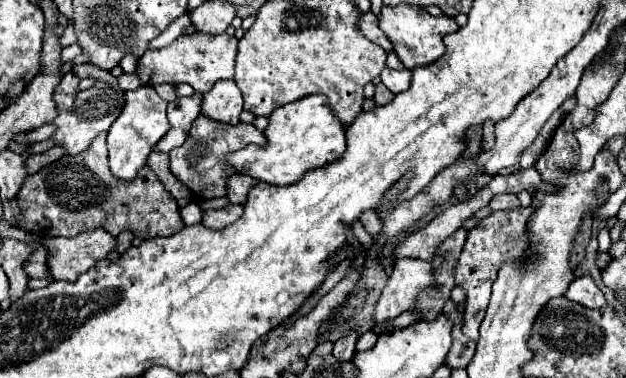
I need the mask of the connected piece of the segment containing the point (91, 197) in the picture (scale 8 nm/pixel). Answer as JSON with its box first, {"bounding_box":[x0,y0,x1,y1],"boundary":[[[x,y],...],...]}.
{"bounding_box":[16,133,184,239],"boundary":[[[106,133],[98,135],[86,151],[74,157],[64,155],[30,175],[30,179],[22,183],[16,201],[20,205],[16,225],[42,239],[76,237],[78,233],[96,227],[106,229],[114,237],[122,231],[132,231],[140,239],[150,239],[174,235],[184,227],[174,197],[162,187],[150,167],[142,167],[138,179],[130,179],[130,183],[110,175],[110,169],[106,167]]]}

